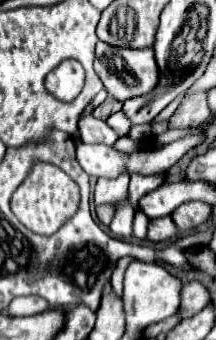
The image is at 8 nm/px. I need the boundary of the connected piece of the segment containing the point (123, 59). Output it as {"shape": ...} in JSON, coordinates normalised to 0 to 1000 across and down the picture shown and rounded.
{"shape":[[[458,124],[449,159],[440,159],[440,212],[458,218],[505,282],[523,282],[551,300],[625,288],[625,282],[671,282],[736,241],[736,200],[727,200],[708,141],[616,147],[616,141],[532,141],[532,135],[505,135],[486,124]]]}

